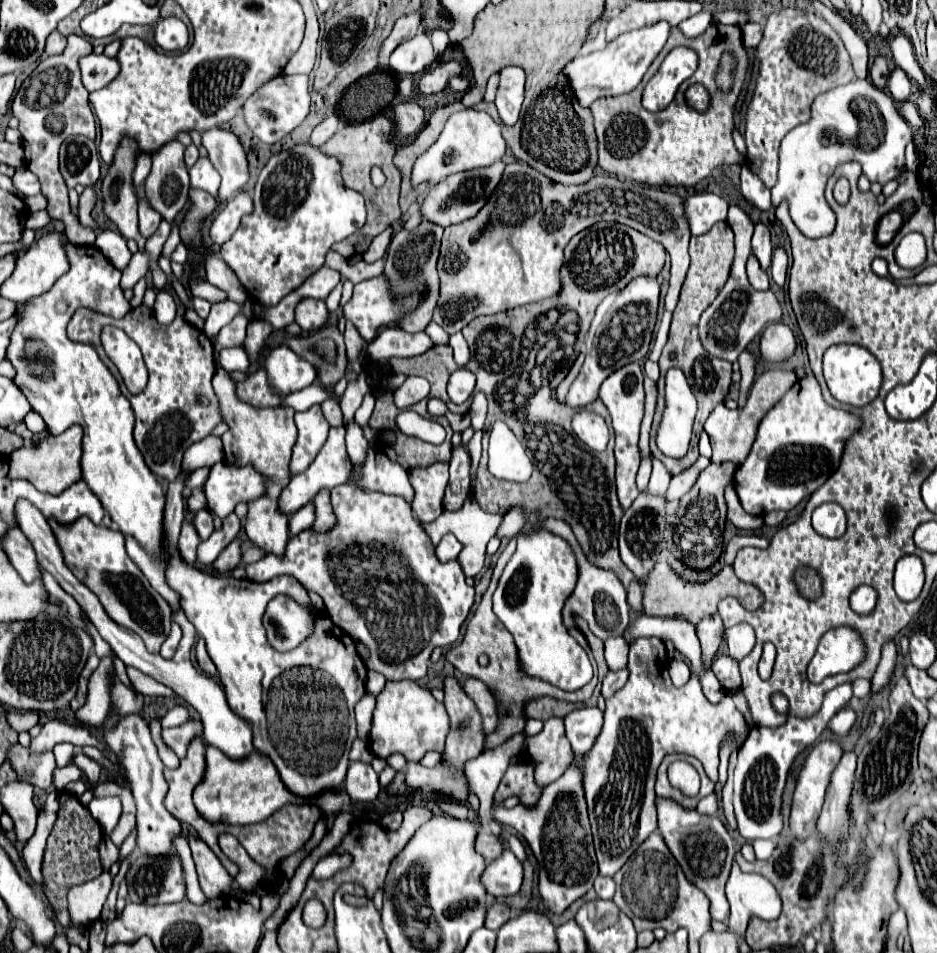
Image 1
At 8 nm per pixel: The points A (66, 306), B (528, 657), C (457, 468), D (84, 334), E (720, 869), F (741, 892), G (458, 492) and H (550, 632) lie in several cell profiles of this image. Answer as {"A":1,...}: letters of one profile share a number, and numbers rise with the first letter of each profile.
{"A":1,"B":2,"C":3,"D":4,"E":5,"F":6,"G":3,"H":2}

